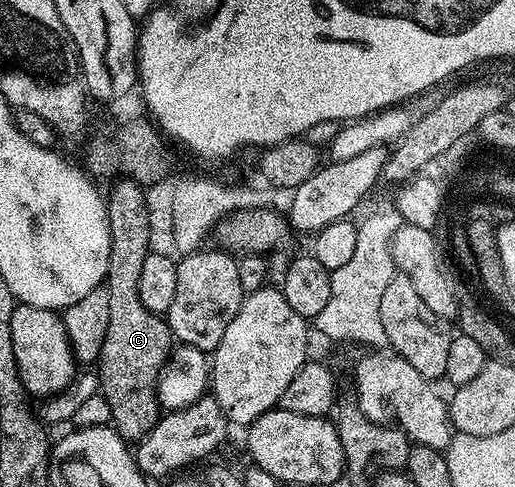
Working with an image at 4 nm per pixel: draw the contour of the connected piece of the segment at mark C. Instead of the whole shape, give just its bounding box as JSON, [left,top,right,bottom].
[98,179,174,443]

